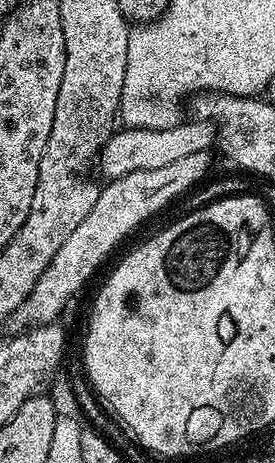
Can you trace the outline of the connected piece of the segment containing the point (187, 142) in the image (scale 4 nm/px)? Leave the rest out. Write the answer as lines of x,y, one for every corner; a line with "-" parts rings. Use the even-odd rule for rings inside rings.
194,118
188,120
188,124
180,122
165,130
124,127
112,132
103,149
99,151
97,168
107,175
108,181
113,181
137,170
157,170
157,166
170,166
172,162
177,162
177,158
186,158
189,154
201,154
214,149
217,144
214,123

